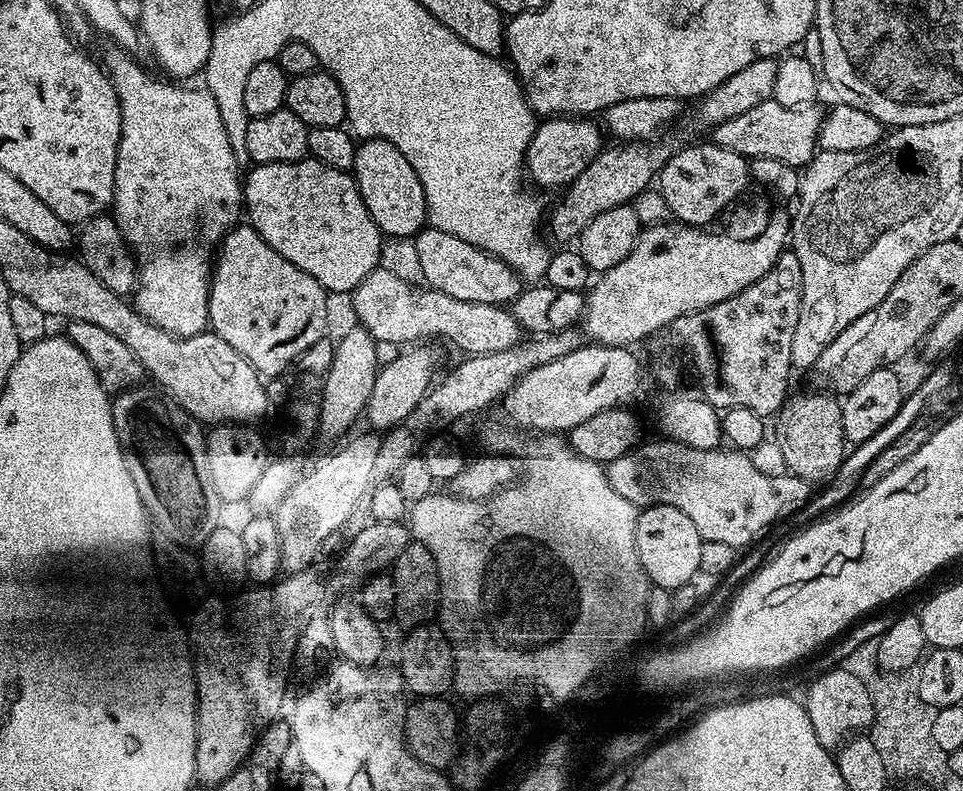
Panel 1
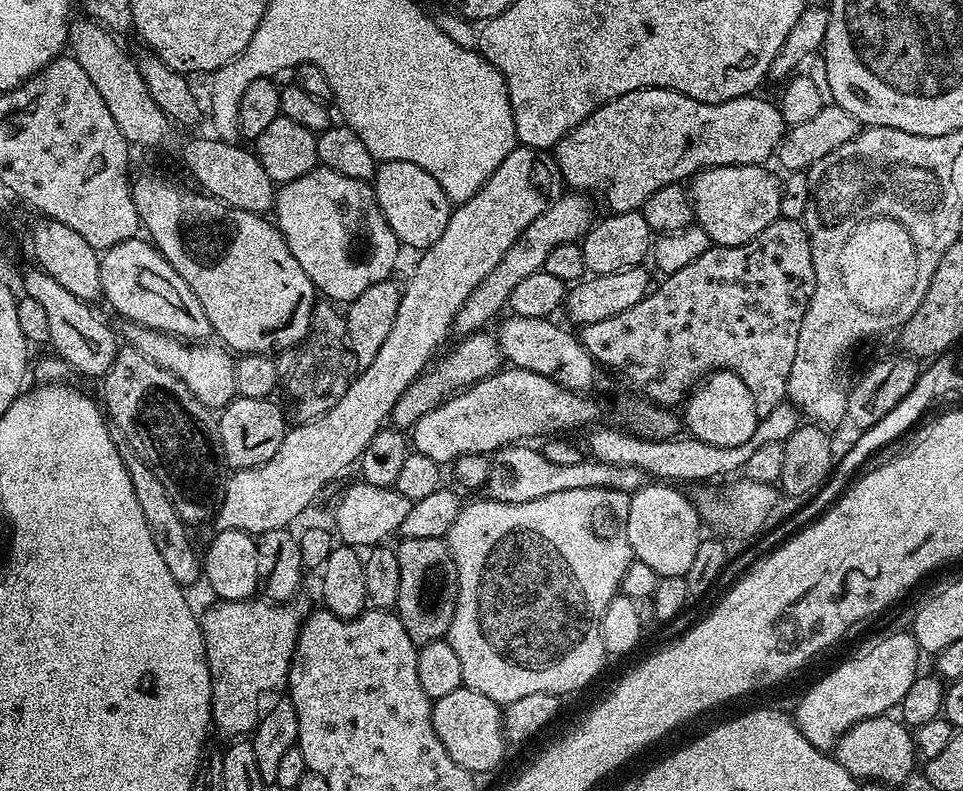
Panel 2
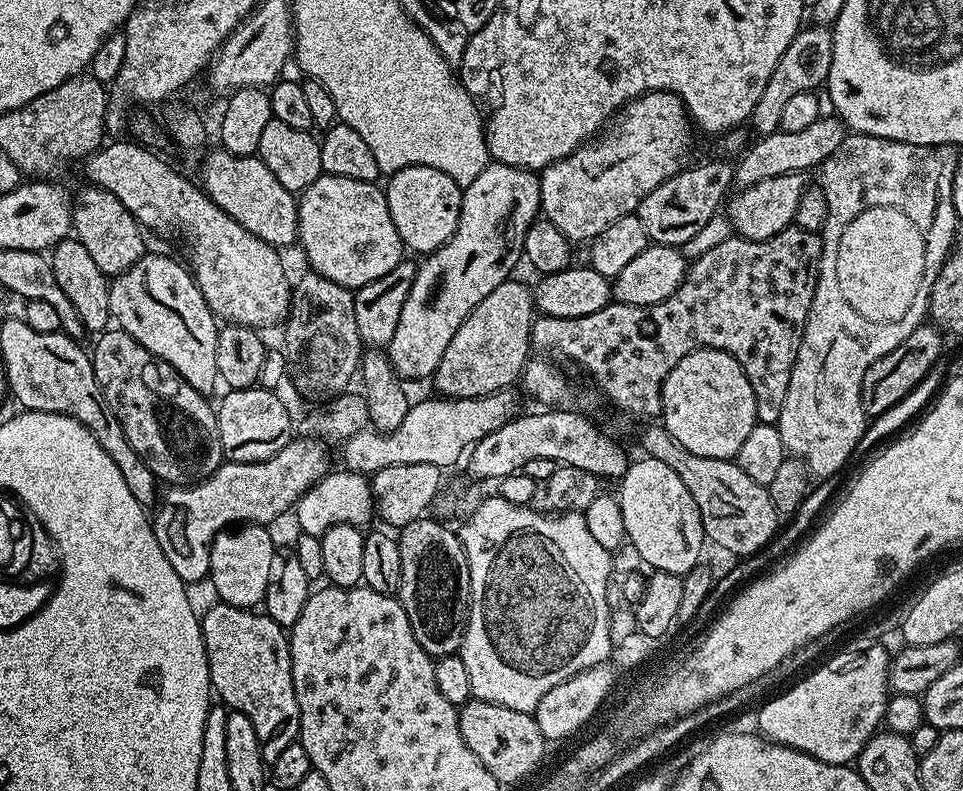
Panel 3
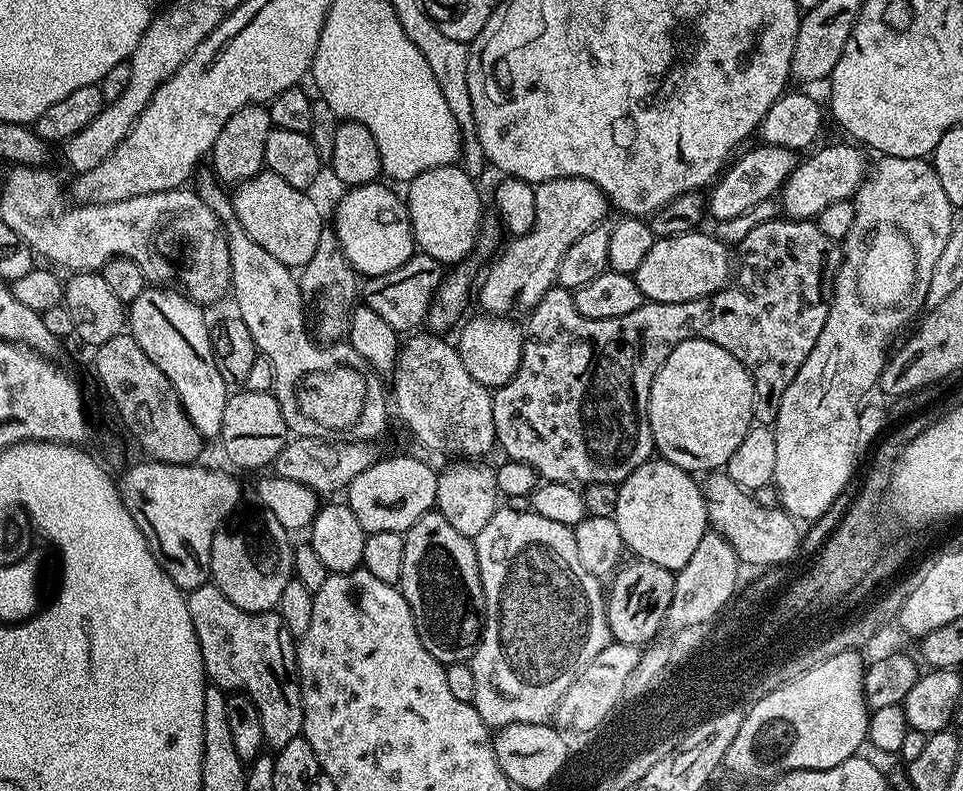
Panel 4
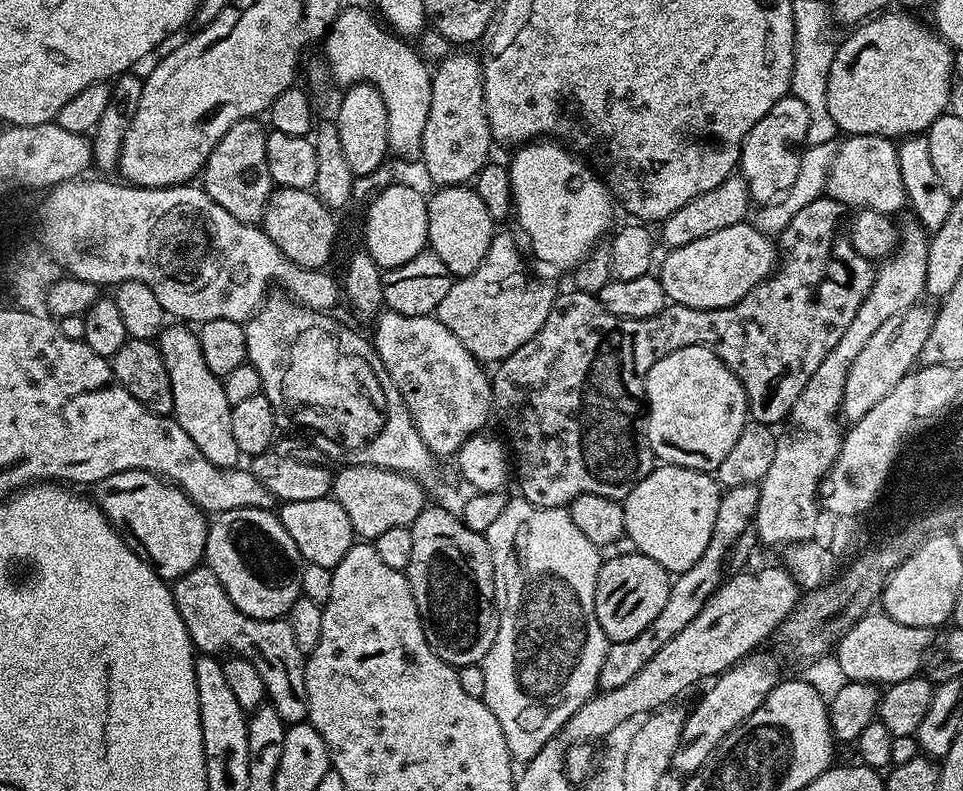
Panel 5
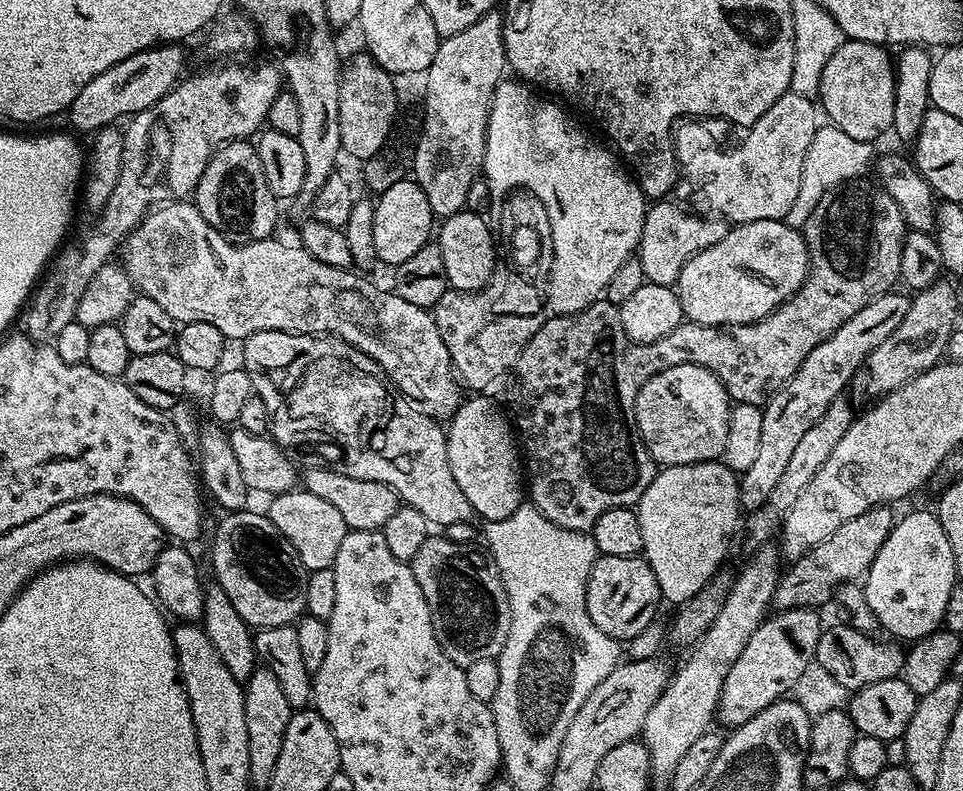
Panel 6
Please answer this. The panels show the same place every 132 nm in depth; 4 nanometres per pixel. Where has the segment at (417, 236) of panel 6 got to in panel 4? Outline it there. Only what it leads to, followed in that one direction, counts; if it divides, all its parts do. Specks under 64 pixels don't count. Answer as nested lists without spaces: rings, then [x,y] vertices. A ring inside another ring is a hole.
[[[384,182],[349,187],[345,191],[348,193],[336,204],[336,240],[352,269],[364,278],[398,270],[414,255],[408,205],[401,193],[399,196],[387,186],[392,187]]]

